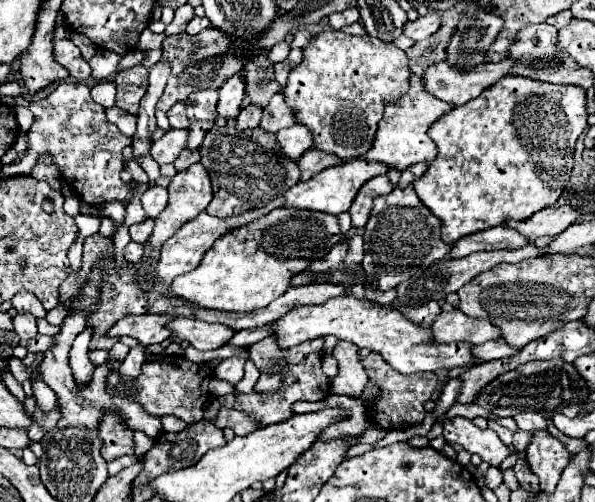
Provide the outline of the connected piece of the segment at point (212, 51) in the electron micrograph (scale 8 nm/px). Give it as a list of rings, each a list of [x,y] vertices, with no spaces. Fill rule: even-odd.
[[[211,26],[197,36],[189,36],[187,32],[167,36],[163,40],[163,60],[171,64],[171,76],[163,90],[163,96],[157,102],[157,110],[167,114],[173,104],[185,102],[191,92],[209,90],[209,88],[219,90],[225,84],[225,80],[239,74],[243,68],[241,58],[233,56],[233,52],[243,52],[243,48],[239,48],[239,44],[235,44],[227,34]]]

